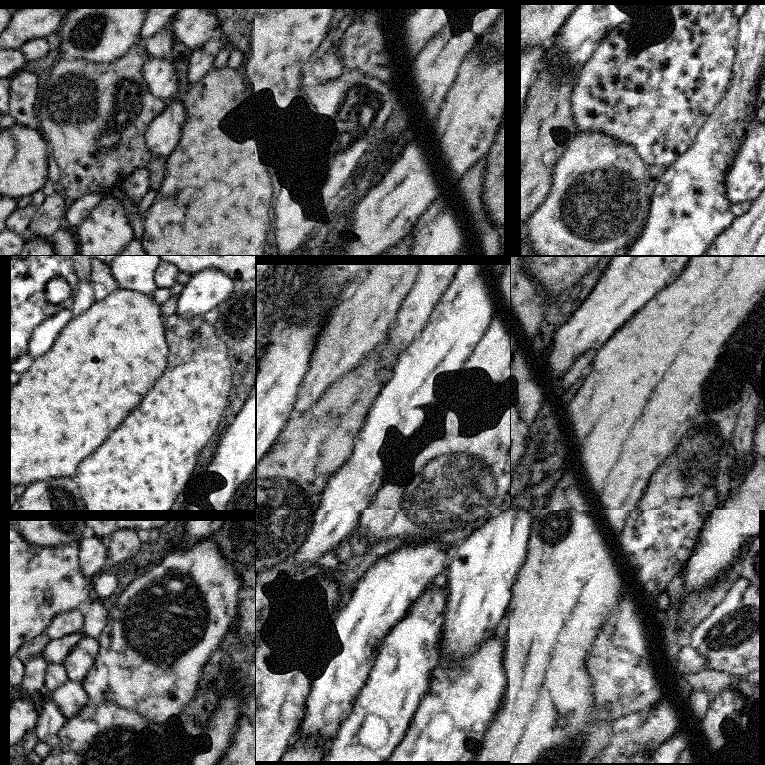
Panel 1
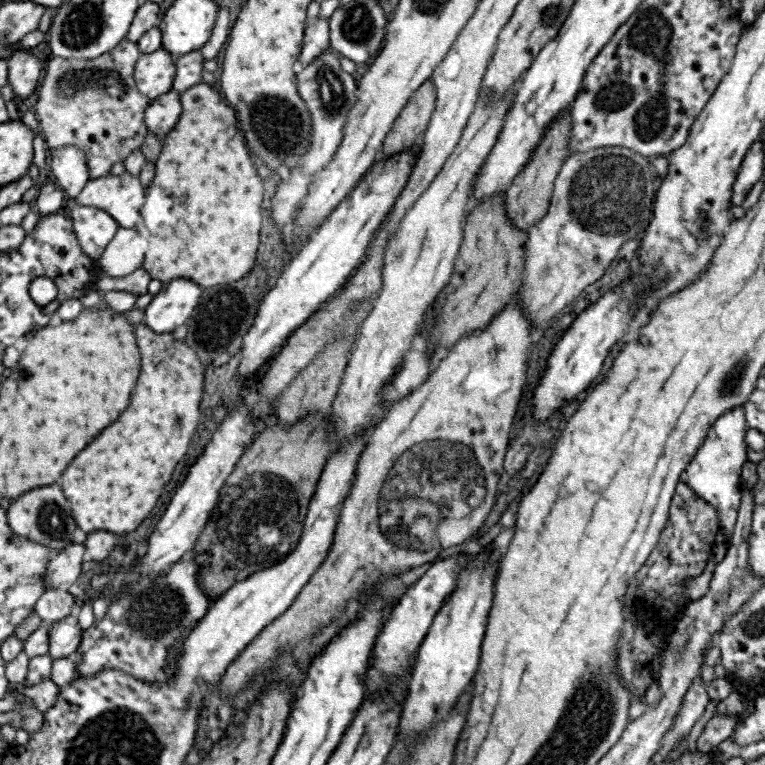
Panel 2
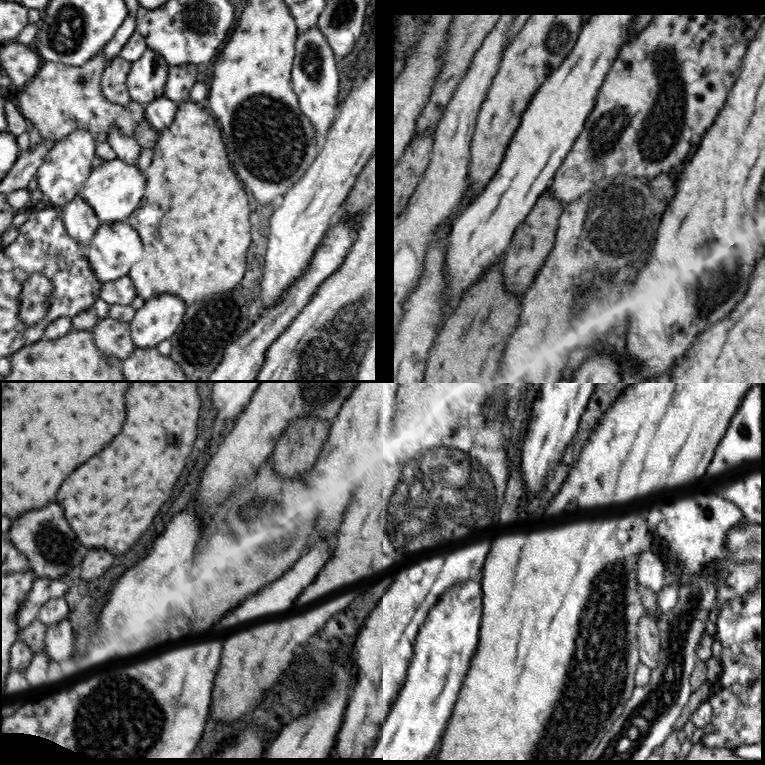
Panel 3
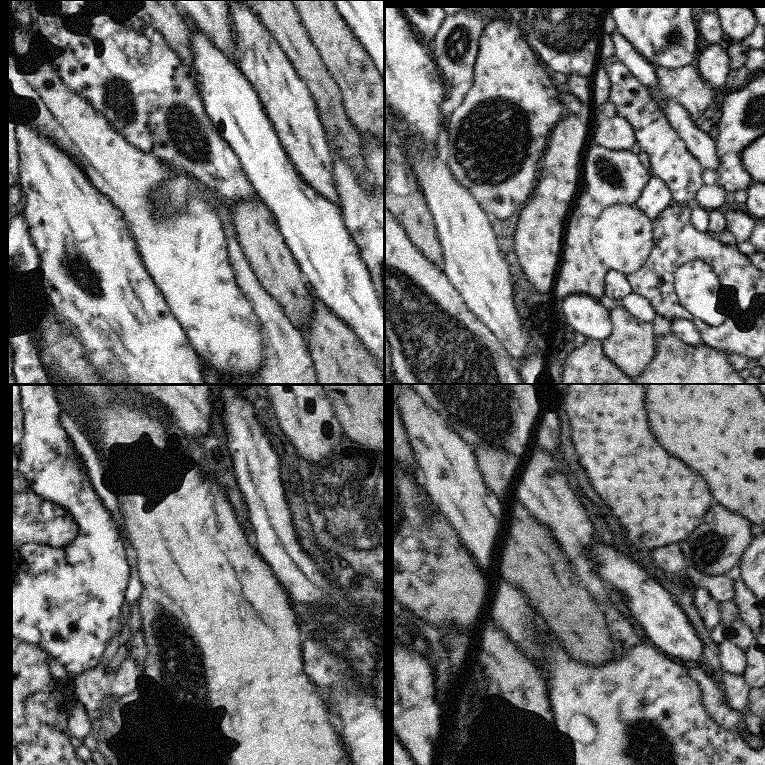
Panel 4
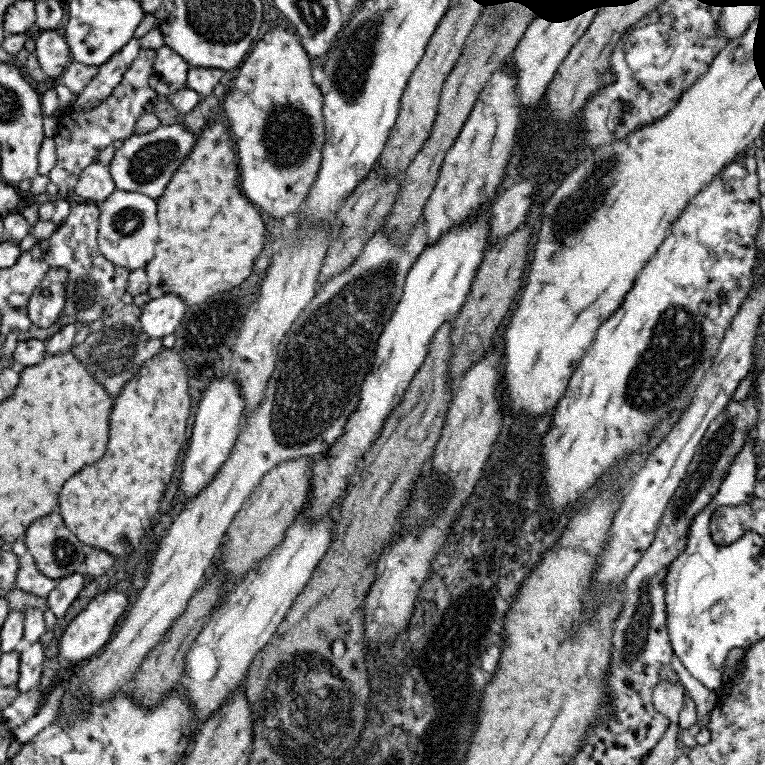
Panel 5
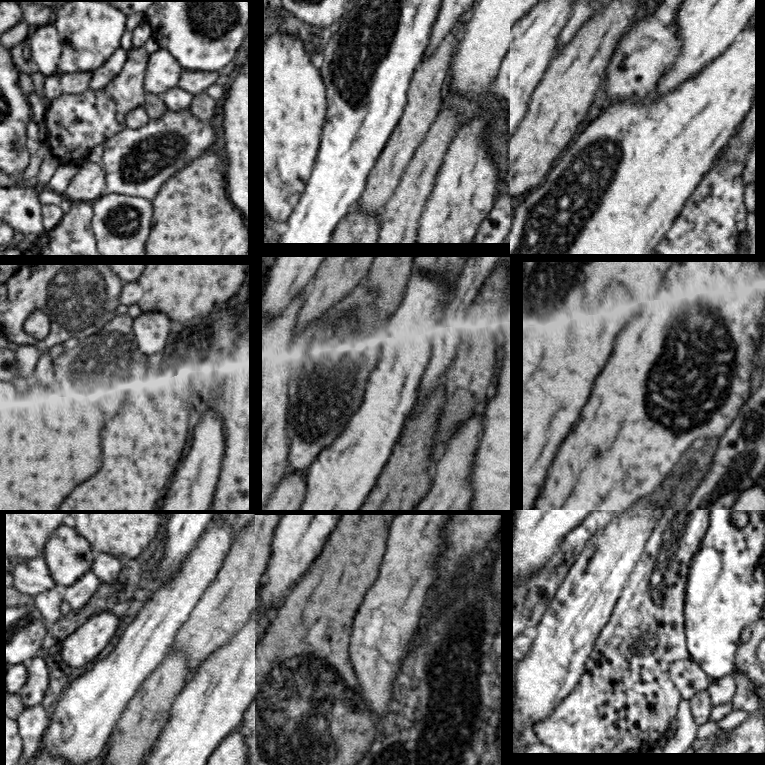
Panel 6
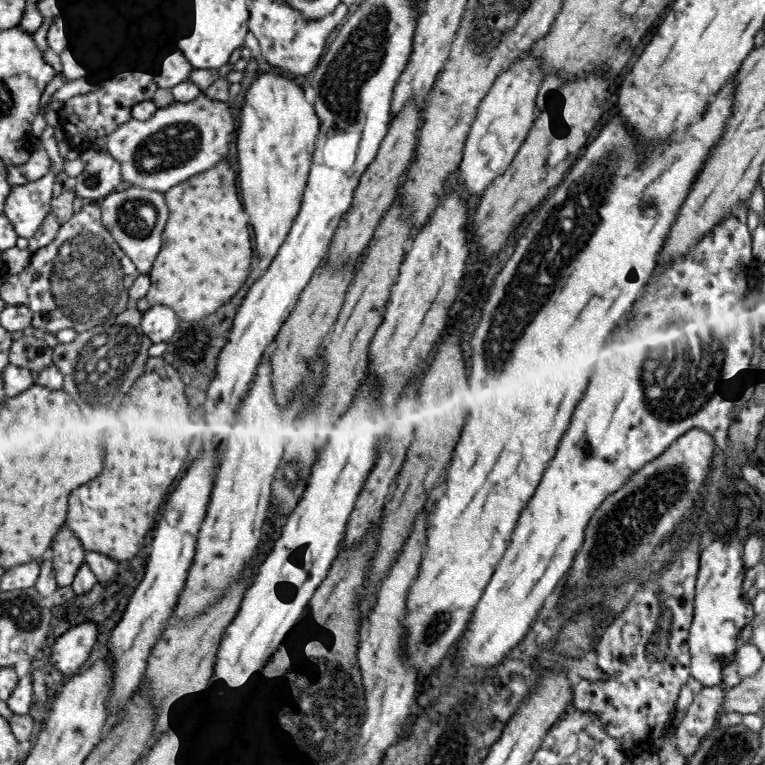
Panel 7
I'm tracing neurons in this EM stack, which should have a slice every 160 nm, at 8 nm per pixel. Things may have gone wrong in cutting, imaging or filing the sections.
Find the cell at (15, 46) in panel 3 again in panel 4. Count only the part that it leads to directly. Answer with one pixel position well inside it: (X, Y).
(713, 64)

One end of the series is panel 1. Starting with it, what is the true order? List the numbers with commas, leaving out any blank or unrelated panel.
1, 2, 3, 4, 5, 6, 7

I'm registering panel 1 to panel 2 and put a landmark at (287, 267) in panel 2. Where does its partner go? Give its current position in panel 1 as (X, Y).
(308, 269)

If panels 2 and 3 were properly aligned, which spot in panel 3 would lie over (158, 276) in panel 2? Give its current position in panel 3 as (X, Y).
(147, 286)

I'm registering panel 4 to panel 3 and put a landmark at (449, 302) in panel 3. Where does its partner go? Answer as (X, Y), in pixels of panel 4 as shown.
(342, 279)

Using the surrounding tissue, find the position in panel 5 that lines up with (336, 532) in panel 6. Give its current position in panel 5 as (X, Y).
(341, 529)

